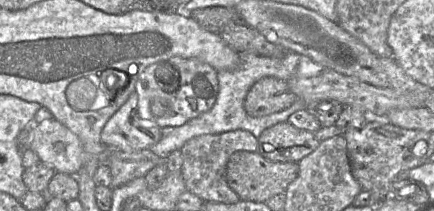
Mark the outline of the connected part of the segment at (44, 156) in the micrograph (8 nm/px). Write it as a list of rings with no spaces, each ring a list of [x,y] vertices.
[[[54,117],[32,124],[32,137],[28,148],[56,172],[77,176],[84,164],[81,140]]]

